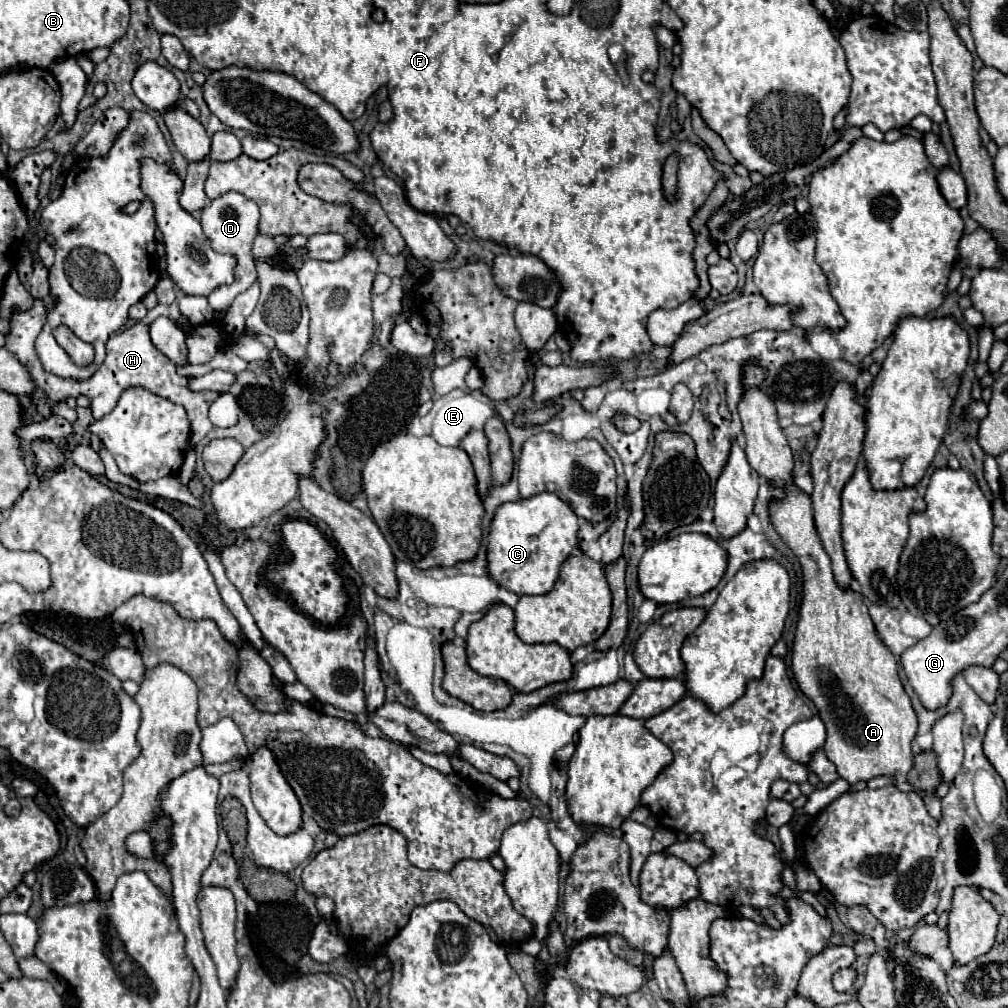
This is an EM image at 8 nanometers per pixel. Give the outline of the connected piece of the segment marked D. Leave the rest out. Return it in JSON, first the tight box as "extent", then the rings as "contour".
{"extent":[201,191,259,311],"contour":[[[227,191],[221,197],[213,199],[211,205],[207,205],[205,209],[201,209],[201,225],[203,225],[203,233],[207,235],[207,239],[211,241],[213,249],[217,249],[219,253],[233,253],[237,257],[237,269],[235,269],[235,283],[231,287],[225,289],[217,289],[217,293],[211,293],[209,305],[215,311],[223,311],[225,307],[229,307],[233,303],[233,299],[243,293],[245,289],[249,289],[253,285],[253,281],[257,279],[257,271],[255,271],[255,261],[251,255],[251,245],[253,245],[253,237],[257,235],[257,223],[259,223],[259,207],[249,201],[245,195],[237,193],[237,191]]]}

